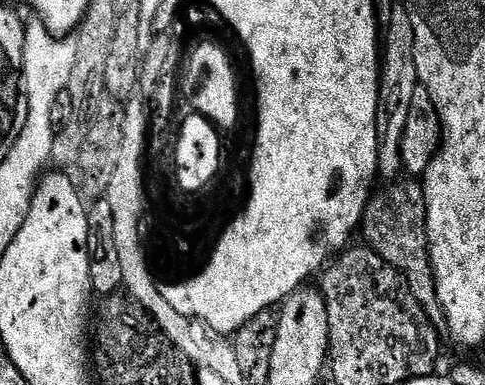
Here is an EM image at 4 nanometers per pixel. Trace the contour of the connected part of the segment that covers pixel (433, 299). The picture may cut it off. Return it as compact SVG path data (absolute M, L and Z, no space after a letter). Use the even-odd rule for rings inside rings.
M417 179L397 181L386 189L378 188L370 196L369 206L361 219L360 232L365 232L364 244L378 253L392 269L396 269L409 284L411 295L419 299L423 311L431 323L441 327L446 324L445 313L436 293L436 277L429 256L427 231L427 207L424 203L424 187Z

